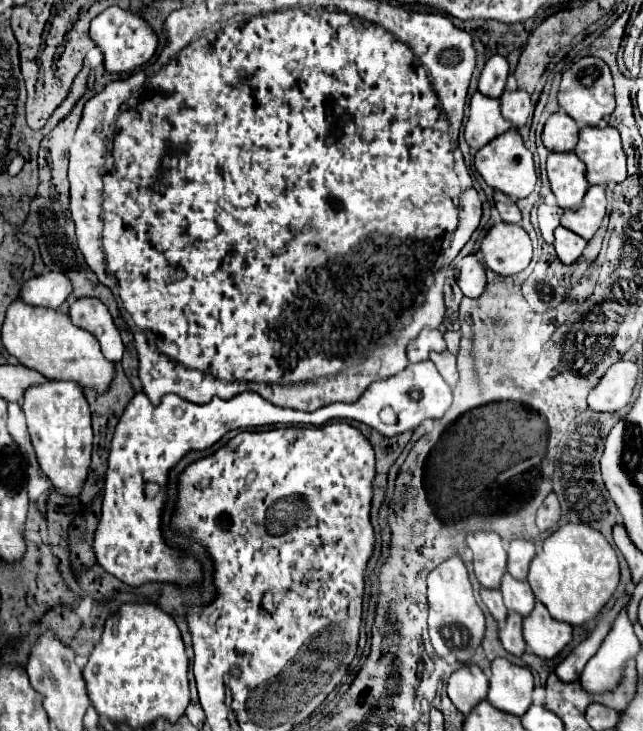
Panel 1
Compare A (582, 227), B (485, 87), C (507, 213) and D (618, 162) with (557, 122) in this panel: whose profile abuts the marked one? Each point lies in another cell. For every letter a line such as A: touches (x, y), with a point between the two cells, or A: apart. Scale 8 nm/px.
A: apart
B: apart
C: apart
D: touches (578, 139)

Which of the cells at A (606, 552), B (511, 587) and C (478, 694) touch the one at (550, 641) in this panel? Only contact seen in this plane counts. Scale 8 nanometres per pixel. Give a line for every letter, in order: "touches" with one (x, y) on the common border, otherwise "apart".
A: touches (552, 616)
B: touches (531, 610)
C: apart

